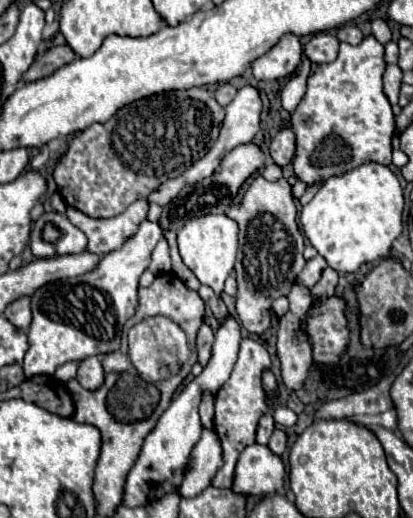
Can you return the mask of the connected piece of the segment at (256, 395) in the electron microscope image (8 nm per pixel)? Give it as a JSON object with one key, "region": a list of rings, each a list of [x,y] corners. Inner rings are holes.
{"region":[[[242,343],[240,345],[240,355],[238,355],[238,361],[234,365],[232,375],[230,375],[230,379],[224,383],[222,391],[218,391],[218,395],[214,399],[214,409],[216,409],[214,431],[220,437],[222,449],[224,449],[224,467],[212,479],[214,487],[224,487],[224,489],[232,487],[234,469],[236,469],[236,461],[238,461],[240,453],[250,443],[256,443],[258,421],[260,421],[260,417],[264,413],[270,411],[270,405],[266,403],[268,395],[266,395],[266,389],[264,389],[264,383],[262,383],[262,373],[266,369],[270,369],[270,367],[272,367],[270,355],[260,343]]]}

